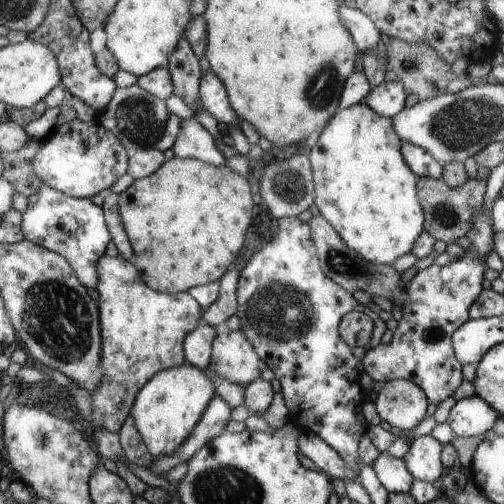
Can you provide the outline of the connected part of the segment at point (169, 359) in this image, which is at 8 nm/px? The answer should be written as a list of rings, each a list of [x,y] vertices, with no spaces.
[[[104,255],[98,262],[99,284],[96,286],[99,294],[101,318],[101,357],[105,378],[101,386],[89,392],[93,402],[93,421],[107,431],[118,433],[128,418],[135,404],[136,395],[140,389],[160,371],[183,365],[186,362],[184,341],[192,330],[202,324],[204,309],[187,292],[168,294],[150,288],[140,276],[138,269],[122,255],[110,257]]]

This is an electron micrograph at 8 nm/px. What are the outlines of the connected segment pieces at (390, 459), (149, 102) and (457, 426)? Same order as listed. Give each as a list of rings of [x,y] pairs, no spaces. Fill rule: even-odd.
[[[380,453],[371,467],[381,482],[384,493],[409,492],[414,478],[403,458],[396,458],[388,453]]]
[[[132,85],[115,90],[114,96],[97,117],[100,124],[114,132],[131,152],[158,149],[166,152],[173,147],[181,129],[182,119],[166,109],[166,103],[157,96],[146,92],[141,86]]]
[[[474,394],[453,405],[447,423],[452,427],[455,436],[480,436],[486,432],[494,434],[492,428],[498,418],[500,414]]]

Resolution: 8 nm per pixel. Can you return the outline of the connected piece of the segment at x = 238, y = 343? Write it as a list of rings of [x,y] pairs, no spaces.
[[[225,323],[219,324],[208,369],[244,387],[261,377],[266,368],[241,330],[231,331]]]

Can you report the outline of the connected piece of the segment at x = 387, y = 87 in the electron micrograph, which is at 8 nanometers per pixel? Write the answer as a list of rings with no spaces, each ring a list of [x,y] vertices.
[[[382,79],[381,83],[367,94],[364,102],[379,115],[392,119],[405,109],[407,95],[403,83]]]

